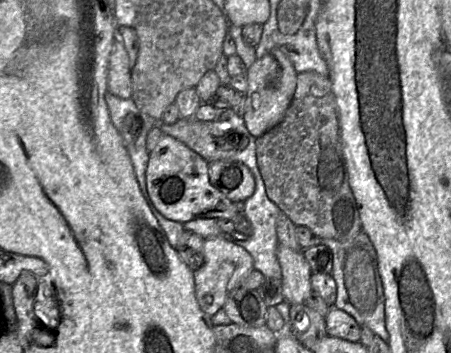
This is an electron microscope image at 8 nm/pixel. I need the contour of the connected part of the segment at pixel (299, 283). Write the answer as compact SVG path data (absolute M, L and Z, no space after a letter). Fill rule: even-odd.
M278 244L277 257L282 271L282 291L285 301L290 305L304 304L312 292L312 272L303 255L303 250L296 251Z

